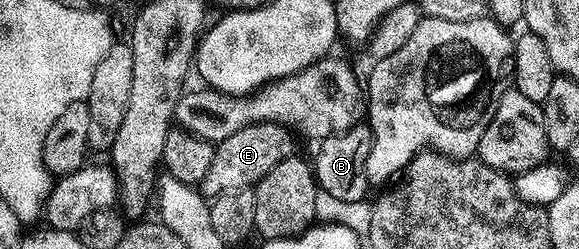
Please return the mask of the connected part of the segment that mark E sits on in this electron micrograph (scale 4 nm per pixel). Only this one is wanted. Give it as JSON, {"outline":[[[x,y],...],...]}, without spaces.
{"outline":[[[268,122],[251,123],[231,137],[225,137],[217,143],[213,161],[209,161],[209,169],[205,169],[203,179],[197,184],[198,192],[210,201],[227,191],[254,188],[261,177],[265,177],[265,173],[269,173],[269,169],[277,165],[277,161],[292,155],[291,137],[293,138],[292,132],[283,125]]]}

